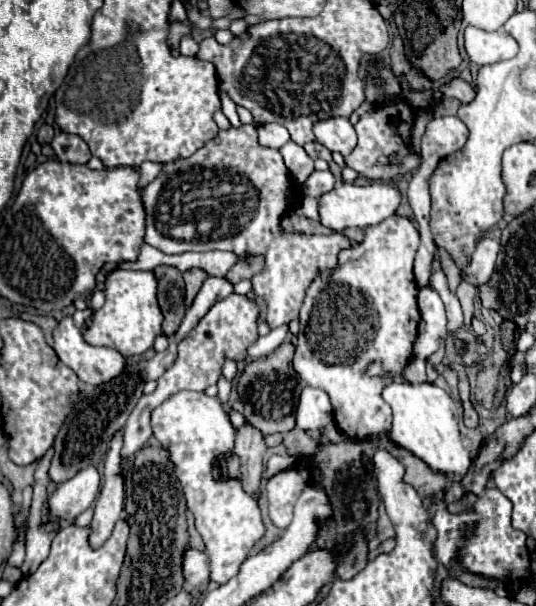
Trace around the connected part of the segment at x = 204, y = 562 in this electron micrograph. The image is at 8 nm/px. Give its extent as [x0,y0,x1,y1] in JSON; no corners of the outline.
[182,546,210,586]

